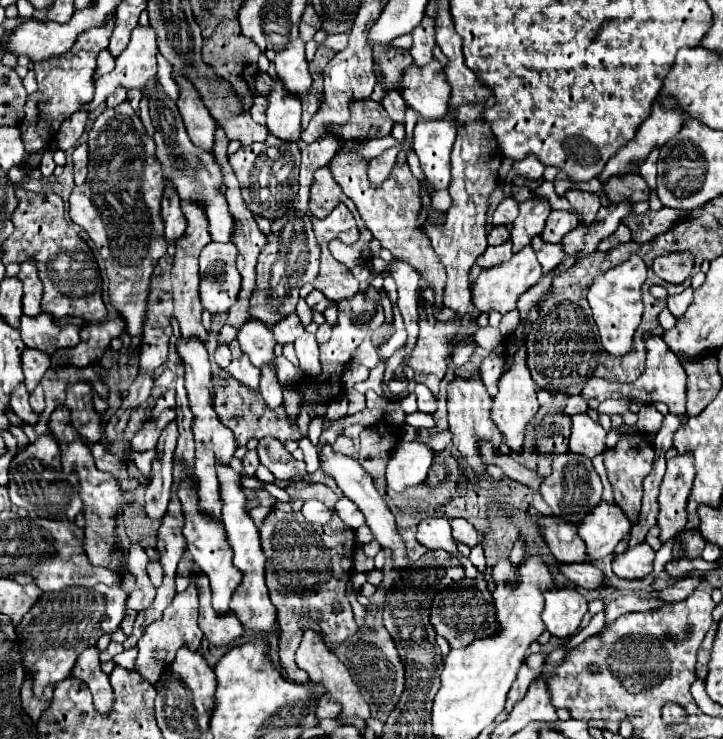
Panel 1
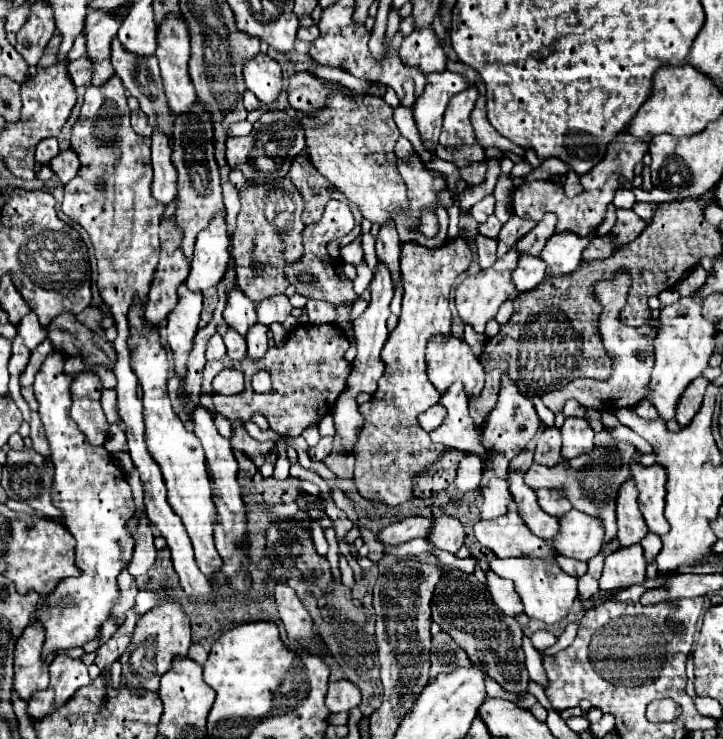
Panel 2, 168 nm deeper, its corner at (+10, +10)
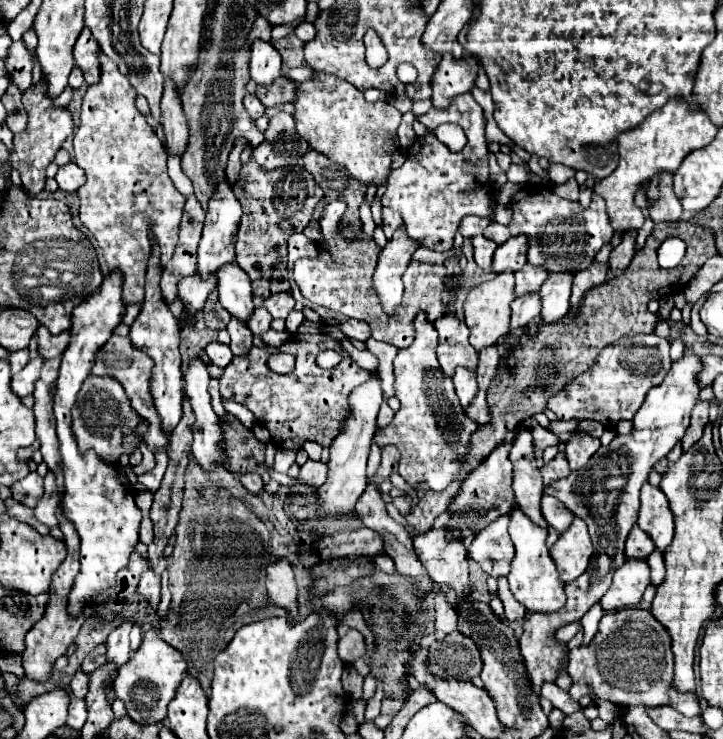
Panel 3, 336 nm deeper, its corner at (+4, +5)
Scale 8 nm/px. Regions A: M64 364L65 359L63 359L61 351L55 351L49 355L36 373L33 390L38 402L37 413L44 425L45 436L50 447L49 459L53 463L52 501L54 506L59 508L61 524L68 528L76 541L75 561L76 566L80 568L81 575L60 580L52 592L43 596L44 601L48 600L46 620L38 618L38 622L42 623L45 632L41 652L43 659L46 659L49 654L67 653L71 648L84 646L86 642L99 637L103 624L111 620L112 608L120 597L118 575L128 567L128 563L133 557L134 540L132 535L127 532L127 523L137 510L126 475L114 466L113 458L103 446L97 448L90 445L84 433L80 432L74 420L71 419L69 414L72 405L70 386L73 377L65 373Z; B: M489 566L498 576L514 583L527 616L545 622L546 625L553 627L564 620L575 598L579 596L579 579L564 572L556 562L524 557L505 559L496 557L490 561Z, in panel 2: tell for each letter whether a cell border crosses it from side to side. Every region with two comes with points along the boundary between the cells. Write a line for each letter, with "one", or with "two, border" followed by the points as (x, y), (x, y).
A: one
B: one

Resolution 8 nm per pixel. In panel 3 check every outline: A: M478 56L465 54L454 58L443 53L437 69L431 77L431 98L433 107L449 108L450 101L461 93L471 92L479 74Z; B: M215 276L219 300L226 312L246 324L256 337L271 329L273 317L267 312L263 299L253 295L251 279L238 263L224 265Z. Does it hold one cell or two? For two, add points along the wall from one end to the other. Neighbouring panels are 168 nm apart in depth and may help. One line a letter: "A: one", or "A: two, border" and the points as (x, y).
A: one
B: two, border (254, 296), (253, 310), (245, 323)

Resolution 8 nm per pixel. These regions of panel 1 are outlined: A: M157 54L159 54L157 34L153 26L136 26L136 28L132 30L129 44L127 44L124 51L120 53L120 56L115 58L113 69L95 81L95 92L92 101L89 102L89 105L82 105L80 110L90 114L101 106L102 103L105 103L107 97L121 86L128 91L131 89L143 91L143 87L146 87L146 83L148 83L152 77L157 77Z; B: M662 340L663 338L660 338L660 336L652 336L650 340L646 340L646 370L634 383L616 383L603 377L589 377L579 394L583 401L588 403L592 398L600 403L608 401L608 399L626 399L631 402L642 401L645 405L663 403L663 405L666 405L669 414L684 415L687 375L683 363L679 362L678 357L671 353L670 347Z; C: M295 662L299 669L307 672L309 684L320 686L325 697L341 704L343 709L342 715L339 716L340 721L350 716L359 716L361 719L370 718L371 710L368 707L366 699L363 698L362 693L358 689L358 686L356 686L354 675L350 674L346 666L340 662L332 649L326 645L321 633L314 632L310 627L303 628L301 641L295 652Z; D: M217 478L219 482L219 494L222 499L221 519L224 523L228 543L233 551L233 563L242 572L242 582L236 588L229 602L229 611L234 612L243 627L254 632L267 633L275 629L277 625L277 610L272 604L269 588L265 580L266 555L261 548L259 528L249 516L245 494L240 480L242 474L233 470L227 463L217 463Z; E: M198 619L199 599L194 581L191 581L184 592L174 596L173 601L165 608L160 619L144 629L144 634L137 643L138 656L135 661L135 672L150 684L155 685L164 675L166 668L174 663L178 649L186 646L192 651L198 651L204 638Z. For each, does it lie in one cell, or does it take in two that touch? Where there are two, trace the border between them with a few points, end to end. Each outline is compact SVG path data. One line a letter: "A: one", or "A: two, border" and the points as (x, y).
A: one
B: one
C: one
D: one
E: one

